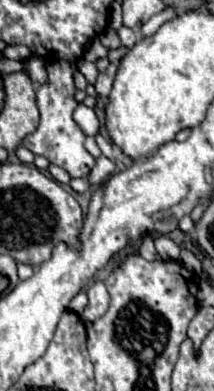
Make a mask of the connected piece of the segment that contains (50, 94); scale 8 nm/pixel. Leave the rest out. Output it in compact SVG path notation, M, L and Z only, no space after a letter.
M60 60L60 62L48 64L46 70L48 70L50 80L48 80L48 84L38 86L38 90L36 90L36 102L38 102L38 110L40 110L40 124L38 124L34 134L28 134L24 138L24 146L28 150L32 150L34 154L46 156L52 164L64 168L72 178L86 176L94 166L94 158L84 148L86 134L80 130L80 126L72 118L72 112L78 106L78 102L74 98L74 92L76 92L76 86L74 86L76 64Z

